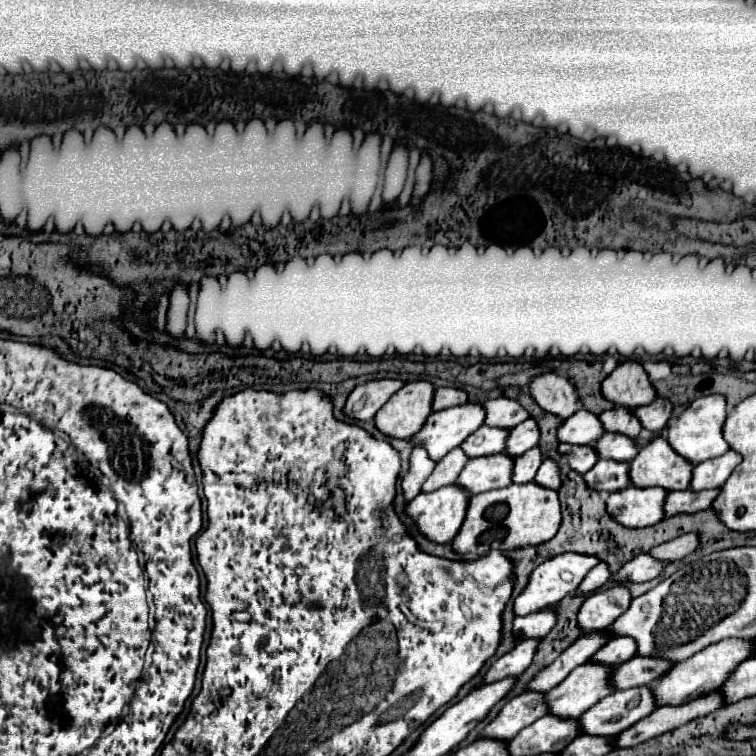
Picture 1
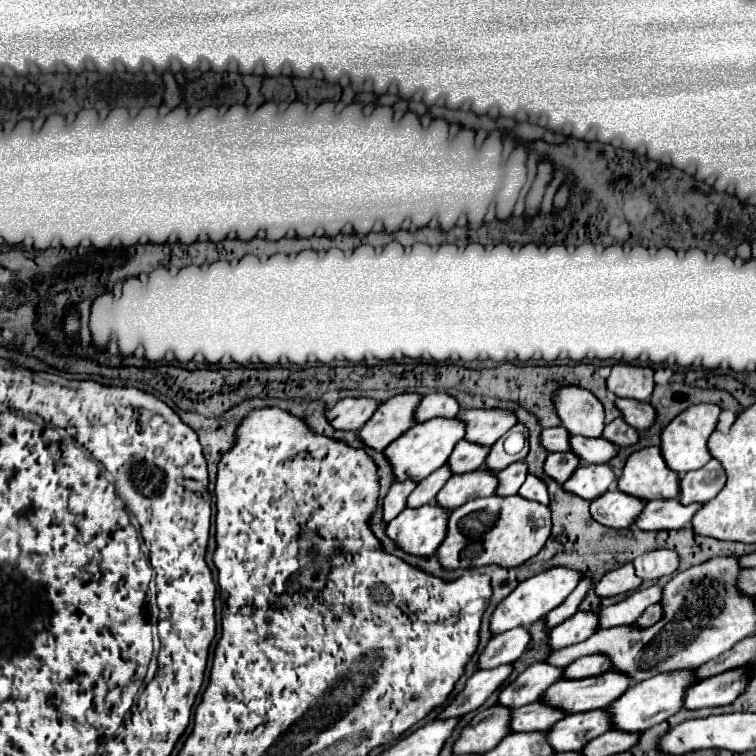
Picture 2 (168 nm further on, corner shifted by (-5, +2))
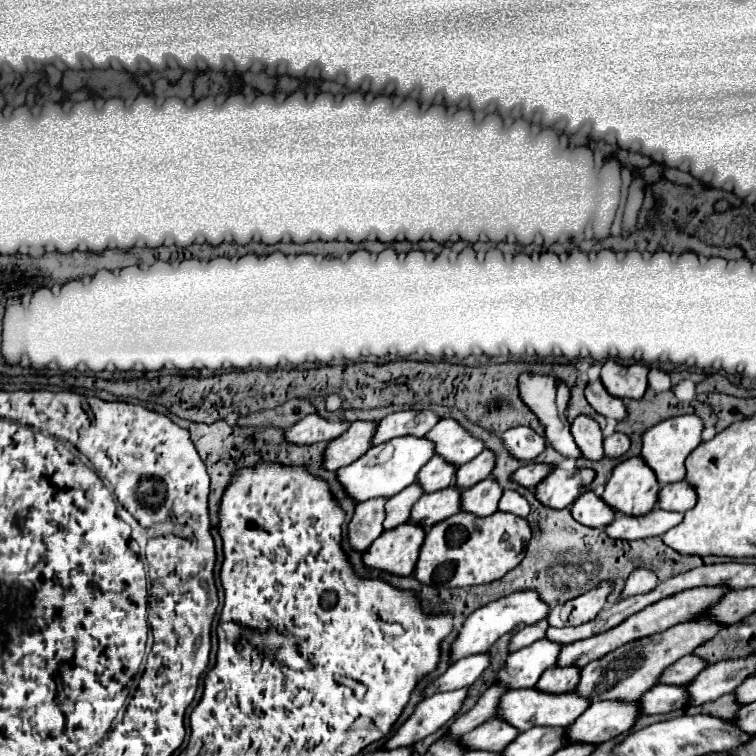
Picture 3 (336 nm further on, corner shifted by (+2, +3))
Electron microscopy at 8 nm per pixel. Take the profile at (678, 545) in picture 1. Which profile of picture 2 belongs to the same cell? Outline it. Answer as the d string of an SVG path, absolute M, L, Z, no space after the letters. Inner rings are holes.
M659 549L659 551L645 553L643 557L637 557L633 565L635 565L637 577L641 577L643 581L653 581L675 573L679 565L679 557L675 557L671 549Z

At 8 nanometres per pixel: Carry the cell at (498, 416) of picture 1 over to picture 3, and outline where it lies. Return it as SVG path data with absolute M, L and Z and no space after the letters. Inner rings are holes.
M442 418L426 436L436 444L436 454L456 466L466 464L484 450L484 442L472 436L454 418Z

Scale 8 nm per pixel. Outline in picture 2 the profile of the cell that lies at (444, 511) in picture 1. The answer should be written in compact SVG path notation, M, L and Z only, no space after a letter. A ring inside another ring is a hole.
M439 505L405 509L387 525L387 537L409 555L431 557L443 541L447 517L449 511Z

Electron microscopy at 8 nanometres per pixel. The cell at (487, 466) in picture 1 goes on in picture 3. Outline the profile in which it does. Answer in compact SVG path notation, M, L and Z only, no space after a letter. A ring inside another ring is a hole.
M454 484L440 490L440 492L430 492L424 494L412 508L412 516L410 522L420 524L424 528L434 526L436 522L456 514L460 510L460 488L456 488Z

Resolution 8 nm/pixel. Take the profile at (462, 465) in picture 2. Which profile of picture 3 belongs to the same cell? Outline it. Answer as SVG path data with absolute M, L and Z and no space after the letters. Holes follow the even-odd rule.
M434 456L418 472L416 480L424 488L424 492L436 492L436 490L450 486L454 482L454 474L456 474L456 468L452 468L452 464L444 464L444 460L440 460L440 456Z

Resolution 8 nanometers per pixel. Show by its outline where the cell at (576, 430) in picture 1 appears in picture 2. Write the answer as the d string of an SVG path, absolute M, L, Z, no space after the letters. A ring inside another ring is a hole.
M551 427L551 429L543 429L539 443L545 447L545 451L555 453L555 451L569 451L567 447L567 437L569 433L563 427Z

